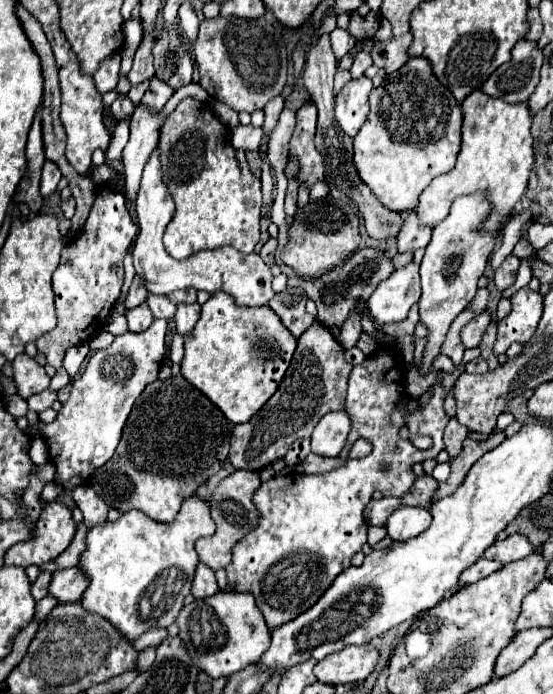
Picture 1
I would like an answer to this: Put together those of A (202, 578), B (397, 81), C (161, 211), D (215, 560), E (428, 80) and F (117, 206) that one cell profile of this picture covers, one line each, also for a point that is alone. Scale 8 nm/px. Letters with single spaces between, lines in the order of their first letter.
A
B E
C
D
F

